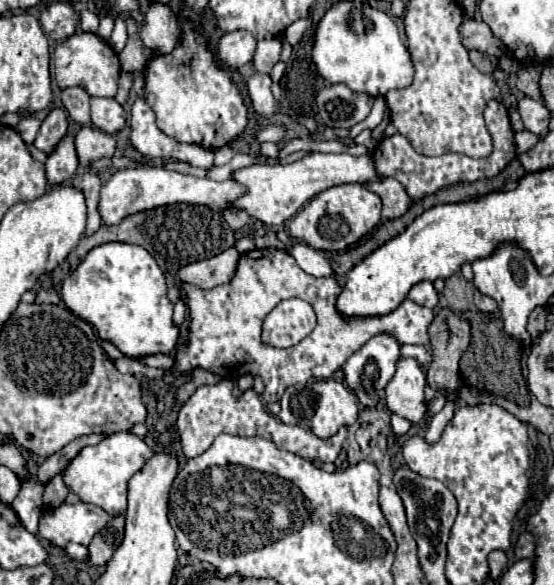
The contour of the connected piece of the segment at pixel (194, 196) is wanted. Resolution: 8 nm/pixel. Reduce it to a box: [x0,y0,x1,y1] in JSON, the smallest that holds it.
[98,166,246,226]

